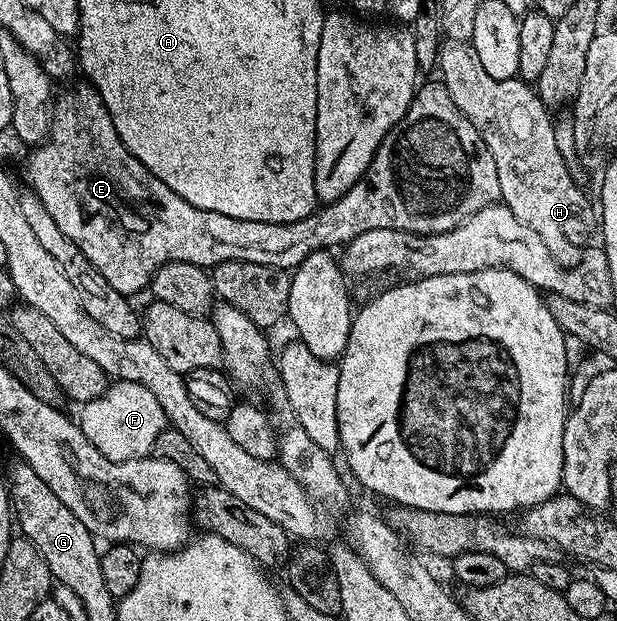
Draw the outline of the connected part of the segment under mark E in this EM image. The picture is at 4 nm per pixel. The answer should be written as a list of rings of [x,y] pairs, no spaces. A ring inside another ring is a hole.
[[[441,82],[427,84],[424,88],[422,85],[416,91],[415,96],[411,100],[409,110],[403,115],[401,122],[394,124],[389,130],[389,134],[385,134],[381,146],[377,146],[375,157],[371,159],[371,164],[367,167],[367,172],[349,191],[341,194],[341,198],[324,203],[322,207],[312,212],[304,220],[285,220],[283,224],[277,224],[274,220],[229,218],[229,214],[217,214],[217,210],[201,210],[197,206],[185,202],[185,198],[181,198],[181,194],[169,190],[169,186],[165,186],[165,182],[161,182],[161,178],[153,175],[123,145],[121,138],[117,134],[117,126],[113,126],[113,118],[105,106],[101,94],[98,90],[92,88],[90,83],[82,83],[77,85],[76,88],[69,89],[68,92],[61,93],[60,96],[58,93],[57,99],[53,104],[51,130],[47,134],[47,139],[42,144],[32,147],[28,151],[31,152],[27,156],[27,180],[31,183],[28,185],[30,191],[34,192],[37,198],[41,198],[45,210],[49,210],[49,215],[53,218],[53,222],[57,222],[60,230],[65,233],[65,238],[69,238],[69,242],[77,242],[81,254],[85,254],[85,258],[89,258],[89,262],[93,262],[93,266],[102,274],[105,282],[109,282],[109,286],[113,286],[113,290],[117,290],[122,296],[128,298],[134,297],[134,292],[139,292],[142,288],[144,291],[151,283],[151,275],[161,266],[165,266],[165,262],[173,262],[174,260],[177,262],[193,262],[193,266],[201,266],[210,270],[217,267],[221,262],[240,260],[241,262],[257,262],[257,266],[273,266],[274,268],[293,270],[309,254],[320,250],[335,250],[335,247],[338,249],[340,246],[346,246],[353,238],[357,238],[357,234],[365,234],[365,230],[405,230],[406,232],[419,232],[423,236],[428,236],[434,232],[448,232],[461,222],[468,220],[473,214],[477,214],[477,210],[481,210],[486,204],[496,203],[500,199],[499,183],[497,182],[497,162],[493,162],[493,154],[489,154],[489,146],[485,146],[485,142],[481,138],[481,134],[473,126],[473,122],[469,122],[469,118],[465,118],[465,114],[461,114],[461,110],[453,102],[449,90]]]

